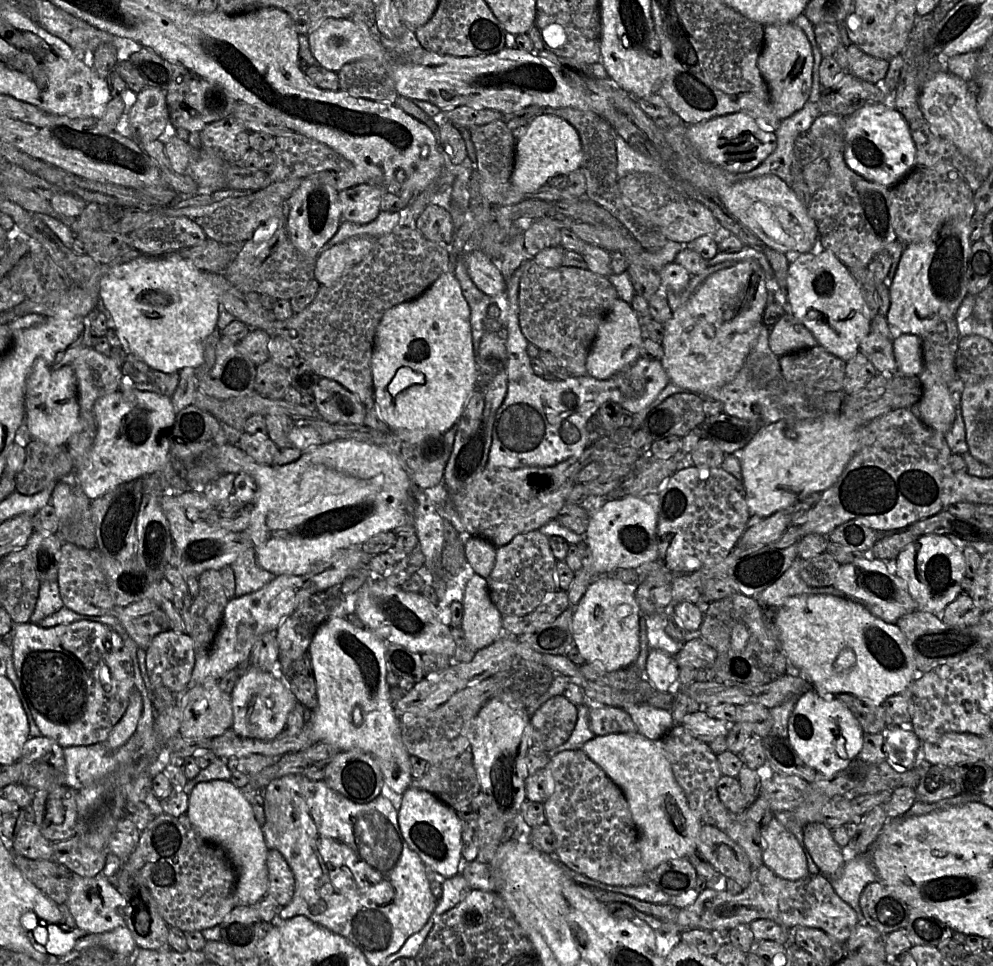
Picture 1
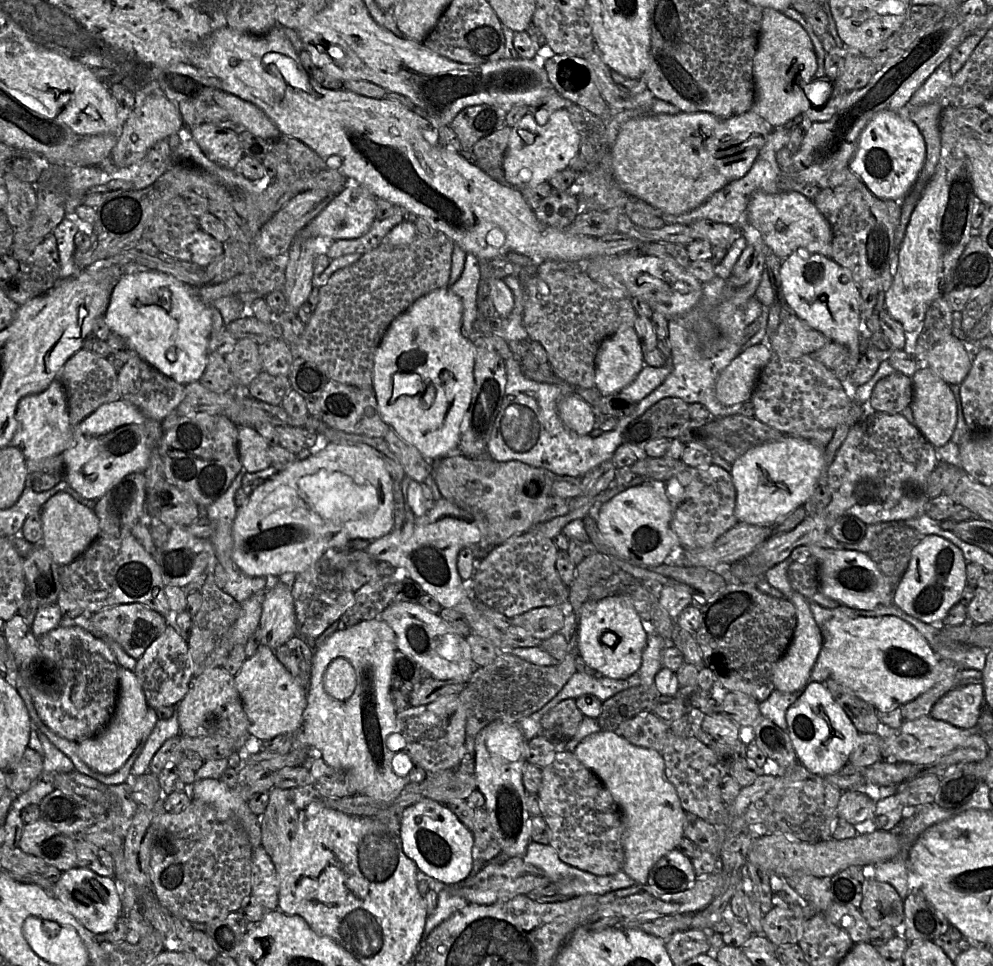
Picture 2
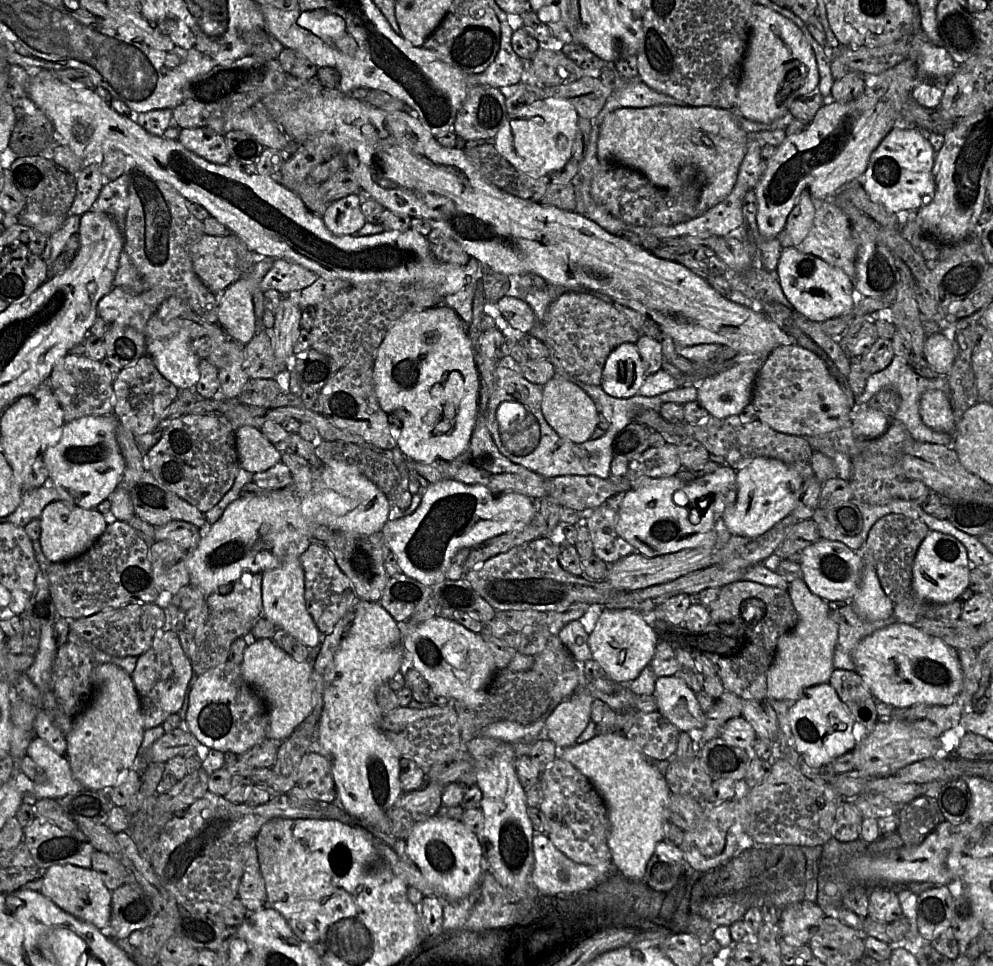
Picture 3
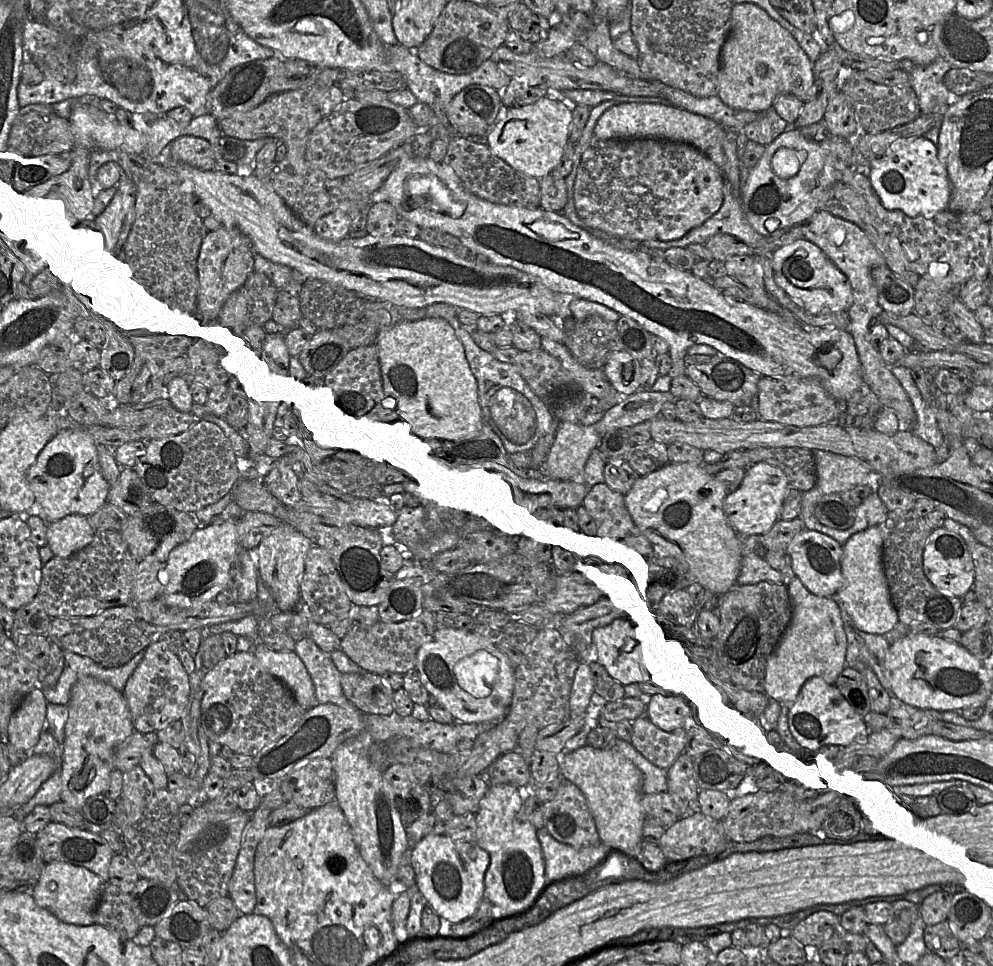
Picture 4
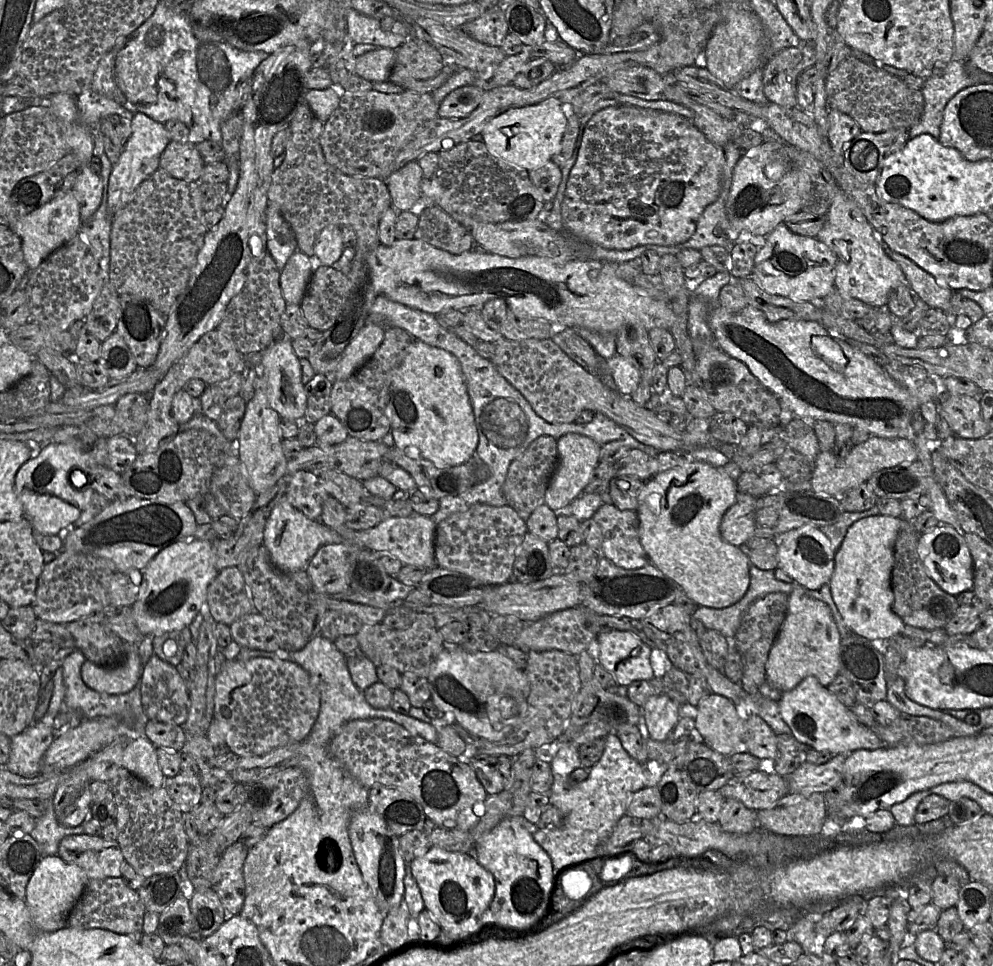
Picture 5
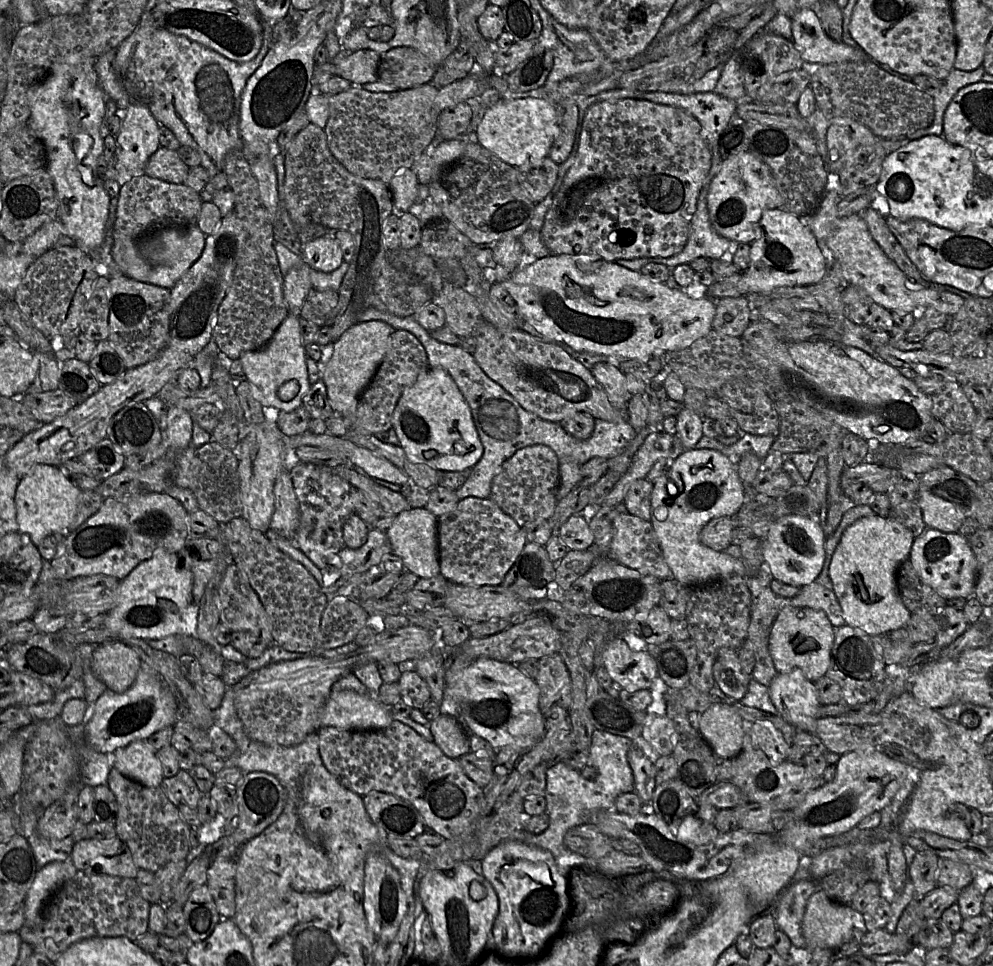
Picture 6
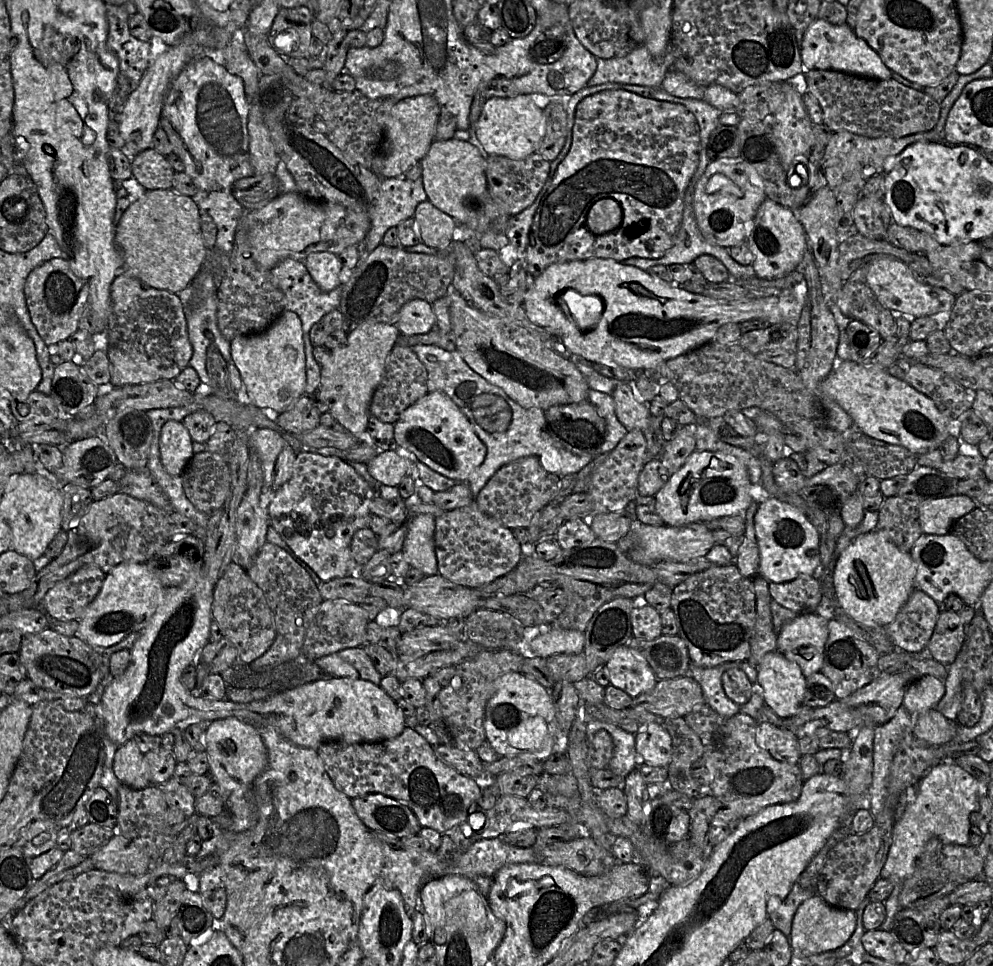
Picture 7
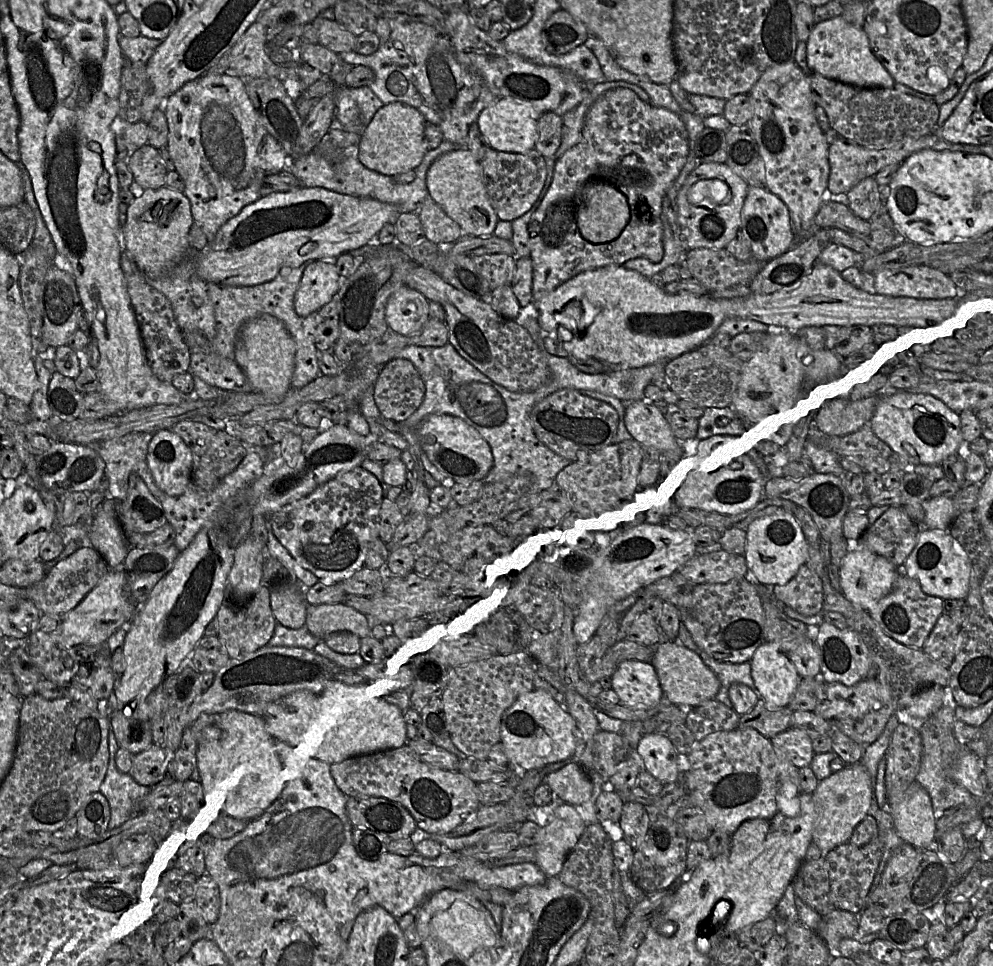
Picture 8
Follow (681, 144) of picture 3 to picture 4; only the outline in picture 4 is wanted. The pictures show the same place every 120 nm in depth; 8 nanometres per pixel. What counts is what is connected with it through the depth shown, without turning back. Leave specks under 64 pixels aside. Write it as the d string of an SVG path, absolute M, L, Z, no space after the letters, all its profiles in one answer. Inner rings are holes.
M618 103L599 118L594 135L601 139L657 138L688 143L705 154L723 172L725 129L714 120L670 103Z

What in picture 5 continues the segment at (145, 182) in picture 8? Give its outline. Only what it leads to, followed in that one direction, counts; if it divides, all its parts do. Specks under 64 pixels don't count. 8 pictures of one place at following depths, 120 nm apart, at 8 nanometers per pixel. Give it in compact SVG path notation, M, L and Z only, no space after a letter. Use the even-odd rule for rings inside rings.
M171 141L159 161L159 169L170 176L187 182L198 182L205 163L195 144Z

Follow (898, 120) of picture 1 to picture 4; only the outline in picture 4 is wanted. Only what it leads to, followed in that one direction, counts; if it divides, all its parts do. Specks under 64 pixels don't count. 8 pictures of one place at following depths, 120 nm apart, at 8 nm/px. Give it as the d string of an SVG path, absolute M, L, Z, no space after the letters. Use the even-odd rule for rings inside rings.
M923 136L893 141L886 153L870 164L866 174L887 210L899 210L910 217L931 217L948 209L952 187L947 169L939 159L938 147Z

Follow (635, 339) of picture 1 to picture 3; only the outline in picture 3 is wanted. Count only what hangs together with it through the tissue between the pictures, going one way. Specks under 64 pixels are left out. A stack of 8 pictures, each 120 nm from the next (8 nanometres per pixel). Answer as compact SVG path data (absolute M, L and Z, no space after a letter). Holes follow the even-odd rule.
M634 343L617 346L606 359L602 389L614 398L631 398L644 382L644 367Z

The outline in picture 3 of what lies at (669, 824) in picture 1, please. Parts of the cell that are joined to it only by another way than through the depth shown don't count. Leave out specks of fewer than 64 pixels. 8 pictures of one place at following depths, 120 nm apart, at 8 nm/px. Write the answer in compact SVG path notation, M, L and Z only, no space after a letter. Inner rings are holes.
M595 735L585 743L560 750L558 756L586 776L604 800L610 825L608 839L610 859L617 872L624 880L636 879L644 884L646 866L657 844L663 841L665 825L669 822L668 807L671 792L665 775L624 735Z

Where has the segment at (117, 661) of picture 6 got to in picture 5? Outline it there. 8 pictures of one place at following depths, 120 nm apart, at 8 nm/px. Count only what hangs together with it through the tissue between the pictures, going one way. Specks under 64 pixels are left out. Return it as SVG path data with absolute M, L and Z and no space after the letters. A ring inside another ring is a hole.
M124 642L124 657L114 667L102 667L86 659L81 676L91 689L106 694L125 694L132 690L142 675L138 644Z

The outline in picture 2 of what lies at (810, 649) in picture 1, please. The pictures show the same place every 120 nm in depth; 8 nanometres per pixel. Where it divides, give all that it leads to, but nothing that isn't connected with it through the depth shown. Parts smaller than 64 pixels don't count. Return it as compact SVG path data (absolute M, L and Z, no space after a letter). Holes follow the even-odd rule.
M891 616L884 617L864 617L854 618L832 618L827 621L825 630L823 630L823 645L828 650L828 667L830 675L839 683L850 689L857 697L872 704L877 711L889 711L896 707L902 707L906 703L914 700L916 697L930 689L937 681L940 674L941 659L935 653L928 641L910 624Z

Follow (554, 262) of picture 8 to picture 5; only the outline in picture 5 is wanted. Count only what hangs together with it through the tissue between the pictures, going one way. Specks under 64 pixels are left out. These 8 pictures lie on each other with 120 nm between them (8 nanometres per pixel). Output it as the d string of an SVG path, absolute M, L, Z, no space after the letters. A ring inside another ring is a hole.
M625 104L604 108L586 124L578 158L568 178L561 206L564 231L613 250L683 243L693 235L705 208L719 197L724 163L723 148L710 142L679 114Z

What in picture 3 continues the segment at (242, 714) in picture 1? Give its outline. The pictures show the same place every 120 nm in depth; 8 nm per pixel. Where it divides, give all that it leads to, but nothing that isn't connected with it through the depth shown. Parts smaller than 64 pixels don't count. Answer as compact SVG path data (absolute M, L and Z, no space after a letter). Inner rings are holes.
M273 639L252 640L244 652L241 674L251 688L263 699L268 710L266 736L283 741L302 723L314 708L312 663L298 662L278 646Z

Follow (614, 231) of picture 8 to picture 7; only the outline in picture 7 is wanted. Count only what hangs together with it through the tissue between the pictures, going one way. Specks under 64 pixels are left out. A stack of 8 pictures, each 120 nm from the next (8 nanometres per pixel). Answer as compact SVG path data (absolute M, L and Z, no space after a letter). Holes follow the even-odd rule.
M602 198L590 206L587 212L587 226L594 234L605 234L619 227L622 215L622 208L616 200Z

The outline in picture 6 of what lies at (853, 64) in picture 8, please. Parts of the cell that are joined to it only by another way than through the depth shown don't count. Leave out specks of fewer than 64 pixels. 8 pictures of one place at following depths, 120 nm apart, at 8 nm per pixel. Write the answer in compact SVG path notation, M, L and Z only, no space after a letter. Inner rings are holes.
M805 8L792 18L793 43L806 65L872 60L863 49L836 42L827 36L816 13Z

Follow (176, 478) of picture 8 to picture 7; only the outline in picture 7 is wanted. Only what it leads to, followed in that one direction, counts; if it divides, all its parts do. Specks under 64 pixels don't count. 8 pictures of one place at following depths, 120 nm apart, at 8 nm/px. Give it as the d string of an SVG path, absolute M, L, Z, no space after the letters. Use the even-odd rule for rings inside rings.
M167 421L160 432L160 459L165 471L181 476L194 455L192 439L182 422Z

